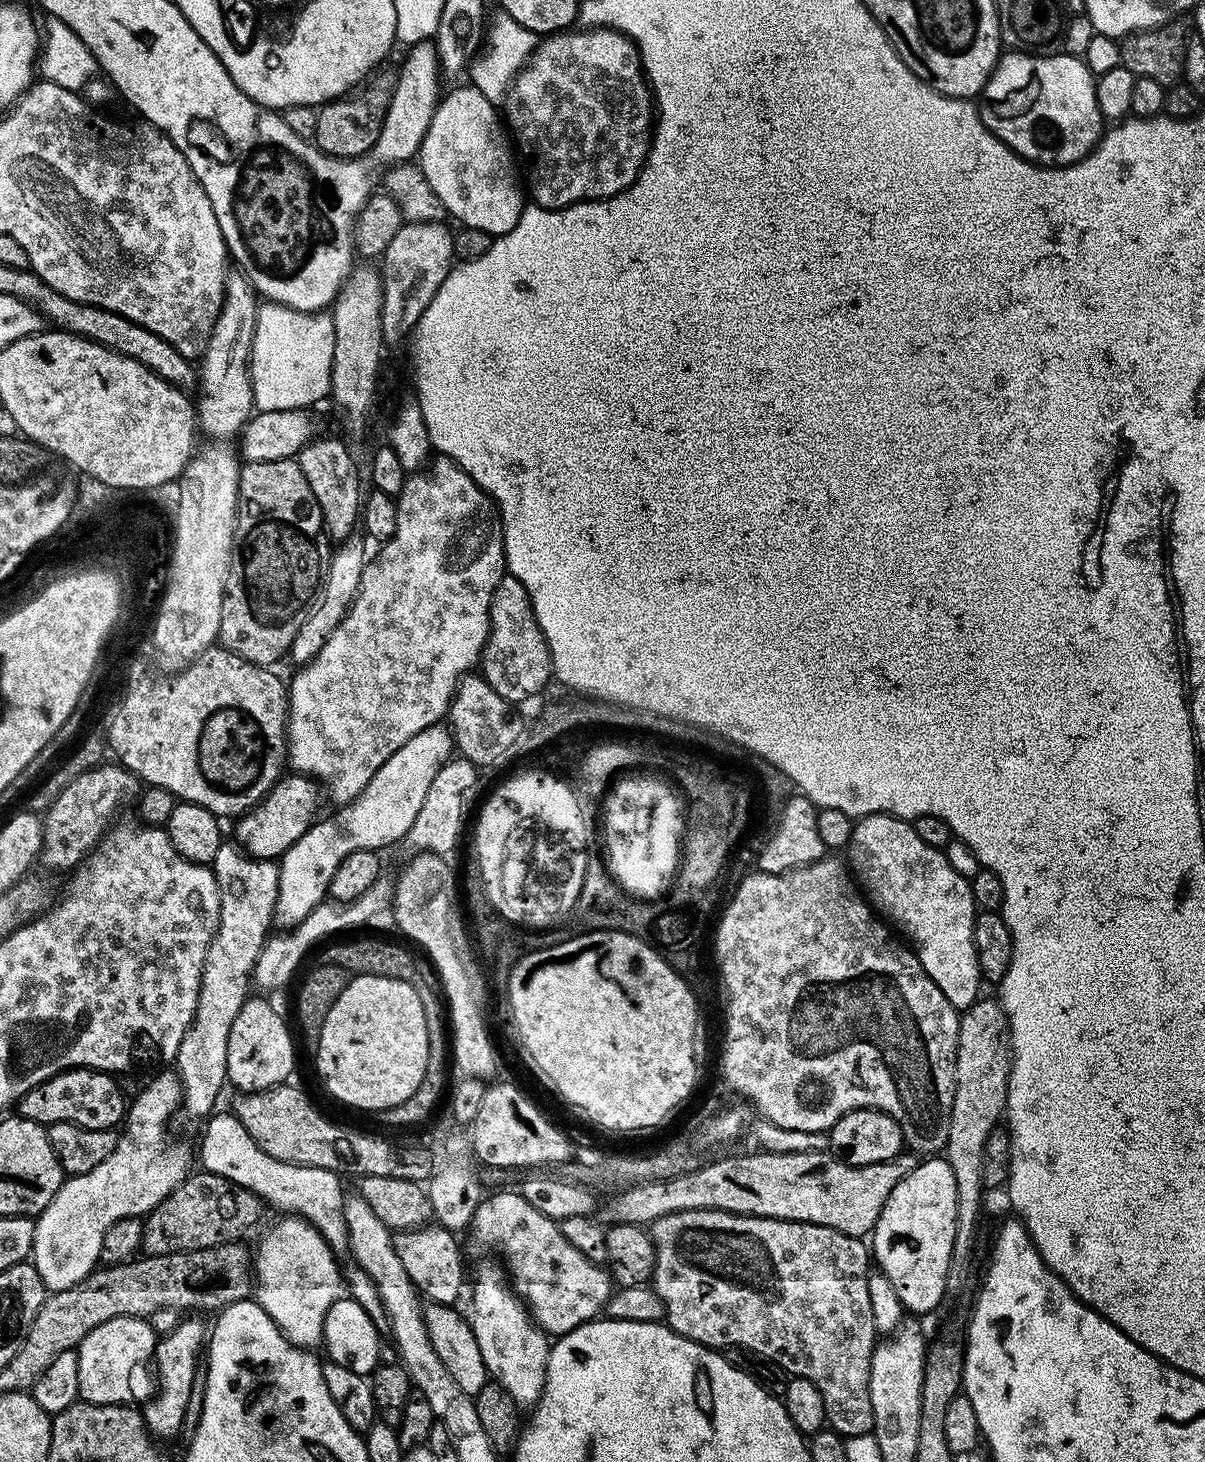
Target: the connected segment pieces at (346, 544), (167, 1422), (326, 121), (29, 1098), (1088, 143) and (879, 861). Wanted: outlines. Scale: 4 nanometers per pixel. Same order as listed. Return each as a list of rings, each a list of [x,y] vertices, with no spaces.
[[[356,538],[343,541],[337,548],[340,549],[337,552],[335,549],[331,553],[324,582],[320,586],[314,607],[309,611],[306,622],[302,622],[292,643],[290,660],[293,660],[296,666],[303,666],[316,657],[318,650],[322,650],[322,646],[328,641],[330,634],[334,634],[334,630],[342,622],[342,618],[348,613],[356,597],[366,563],[364,548],[356,541]]]
[[[199,1315],[189,1316],[192,1317],[189,1320],[188,1317],[181,1319],[180,1323],[174,1326],[174,1330],[163,1333],[156,1342],[154,1365],[156,1364],[157,1368],[156,1376],[160,1379],[160,1389],[148,1405],[143,1405],[142,1411],[148,1431],[161,1441],[178,1435],[180,1427],[185,1427],[186,1405],[190,1403],[190,1389],[194,1386],[194,1370],[201,1367],[202,1353],[210,1335],[206,1324],[204,1328],[203,1322],[196,1317]]]
[[[377,71],[369,75],[351,92],[330,100],[318,108],[318,130],[314,137],[316,147],[321,148],[327,156],[339,156],[341,160],[350,160],[353,156],[366,156],[378,142],[380,131],[388,108],[394,103],[397,73]]]
[[[70,1068],[27,1092],[20,1099],[19,1115],[45,1126],[66,1122],[90,1130],[115,1129],[126,1115],[126,1099],[116,1080],[115,1075],[96,1068]]]
[[[1005,51],[978,97],[984,125],[1023,160],[1041,166],[1078,162],[1096,147],[1106,131],[1096,101],[1097,77],[1081,57],[1056,55]]]
[[[881,814],[859,817],[852,826],[846,860],[868,903],[885,921],[893,925],[896,923],[909,936],[907,939],[914,945],[916,957],[922,962],[926,974],[934,978],[934,986],[946,994],[950,1006],[958,1010],[969,1008],[981,995],[982,985],[978,954],[974,946],[974,922],[978,909],[972,897],[969,877],[958,874],[958,870],[946,862],[941,849],[926,846],[926,842],[918,838],[915,827],[898,816]]]

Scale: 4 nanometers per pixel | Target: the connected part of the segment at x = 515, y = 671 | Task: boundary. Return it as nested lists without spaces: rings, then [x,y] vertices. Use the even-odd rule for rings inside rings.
[[[507,574],[498,582],[490,602],[490,630],[484,644],[482,675],[494,691],[514,706],[538,695],[544,683],[553,679],[548,643],[536,621],[526,586]]]

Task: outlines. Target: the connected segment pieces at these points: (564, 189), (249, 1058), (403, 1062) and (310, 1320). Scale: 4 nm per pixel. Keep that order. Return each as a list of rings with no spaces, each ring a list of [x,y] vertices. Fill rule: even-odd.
[[[612,28],[576,31],[565,30],[540,40],[528,63],[509,84],[502,105],[507,131],[522,161],[527,195],[538,208],[565,208],[581,200],[617,196],[638,178],[652,148],[654,101],[636,45]]]
[[[249,998],[234,1026],[230,1026],[230,1046],[226,1046],[227,1083],[232,1084],[241,1093],[265,1092],[289,1079],[292,1067],[296,1064],[296,1052],[292,1049],[292,1036],[288,1033],[288,1024],[264,1000]]]
[[[353,975],[324,1019],[315,1045],[316,1068],[334,1099],[380,1114],[418,1090],[428,1065],[428,1039],[428,1019],[414,986],[385,976]]]
[[[291,1214],[281,1215],[260,1236],[254,1248],[254,1299],[270,1314],[270,1318],[280,1327],[282,1333],[292,1344],[311,1349],[324,1338],[326,1310],[342,1296],[342,1268],[336,1265],[337,1253],[322,1238],[322,1234],[308,1221]]]

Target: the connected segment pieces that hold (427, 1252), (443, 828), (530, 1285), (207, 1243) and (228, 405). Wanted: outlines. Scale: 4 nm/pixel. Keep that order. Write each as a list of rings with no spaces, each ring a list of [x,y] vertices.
[[[425,1226],[395,1233],[394,1243],[410,1282],[416,1287],[425,1301],[433,1304],[457,1303],[460,1291],[464,1288],[464,1260],[460,1257],[460,1244],[457,1237],[439,1226]]]
[[[453,758],[440,767],[438,774],[434,774],[434,782],[430,782],[430,790],[426,793],[426,802],[422,802],[422,810],[418,810],[418,818],[414,818],[414,826],[410,826],[406,837],[407,843],[412,843],[416,852],[449,854],[455,850],[460,831],[464,828],[468,803],[476,796],[476,772],[477,765],[469,760]]]
[[[512,1190],[512,1192],[496,1192],[493,1196],[490,1194],[485,1195],[480,1205],[477,1208],[477,1212],[474,1213],[472,1223],[470,1225],[470,1233],[484,1248],[493,1248],[496,1252],[501,1252],[504,1255],[503,1267],[506,1269],[507,1275],[510,1277],[510,1283],[517,1296],[521,1297],[524,1301],[524,1305],[528,1307],[528,1312],[531,1314],[532,1319],[536,1321],[536,1324],[544,1332],[548,1333],[549,1337],[559,1338],[565,1336],[567,1332],[573,1332],[579,1324],[586,1324],[589,1320],[597,1319],[605,1311],[608,1304],[608,1300],[611,1298],[614,1291],[614,1285],[612,1277],[607,1267],[590,1262],[590,1258],[586,1258],[581,1254],[577,1248],[575,1248],[570,1241],[564,1237],[559,1223],[554,1220],[545,1220],[542,1210],[534,1210],[534,1206],[530,1206],[530,1202],[526,1202],[526,1198],[520,1195],[519,1191]]]
[[[203,1170],[193,1171],[185,1176],[175,1190],[158,1206],[143,1217],[144,1233],[140,1246],[145,1256],[169,1256],[175,1252],[197,1252],[223,1244],[235,1244],[260,1220],[260,1215],[266,1212],[266,1205],[260,1197],[222,1178],[218,1174],[210,1174]]]
[[[242,274],[229,275],[224,283],[222,310],[214,322],[210,342],[198,364],[198,393],[200,404],[195,405],[198,428],[212,440],[235,441],[244,425],[254,415],[254,390],[252,389],[252,343],[256,333],[258,293]]]

